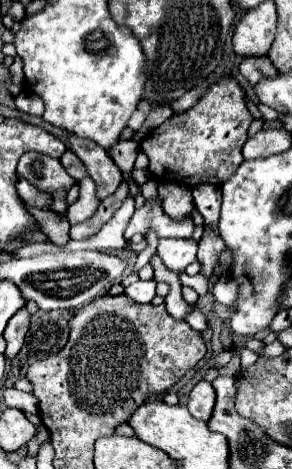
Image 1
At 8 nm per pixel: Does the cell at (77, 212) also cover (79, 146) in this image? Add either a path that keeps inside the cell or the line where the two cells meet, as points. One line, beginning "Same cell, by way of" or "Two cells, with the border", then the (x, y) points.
Two cells, with the border (87, 177), (92, 178), (92, 180), (94, 180), (94, 182), (96, 183), (96, 194), (101, 201)

